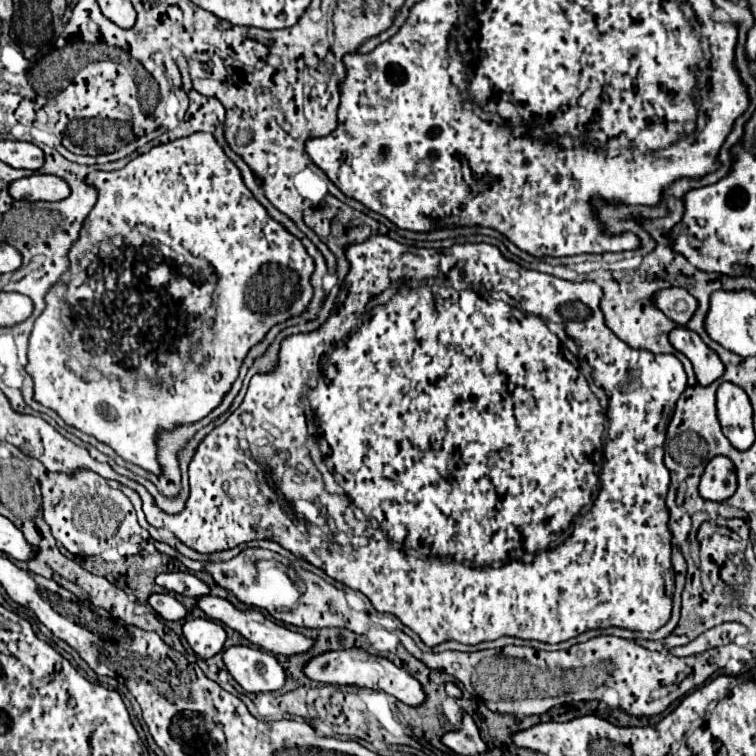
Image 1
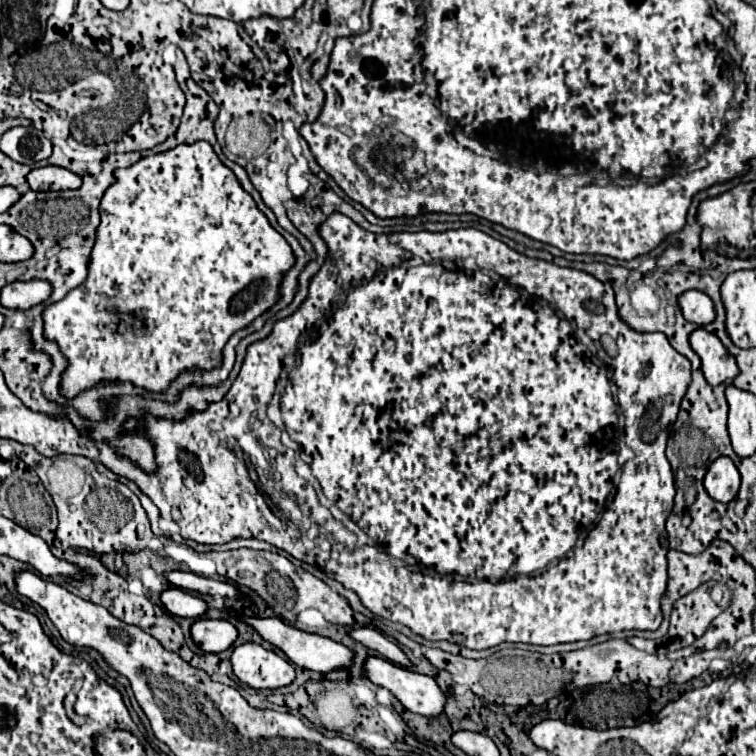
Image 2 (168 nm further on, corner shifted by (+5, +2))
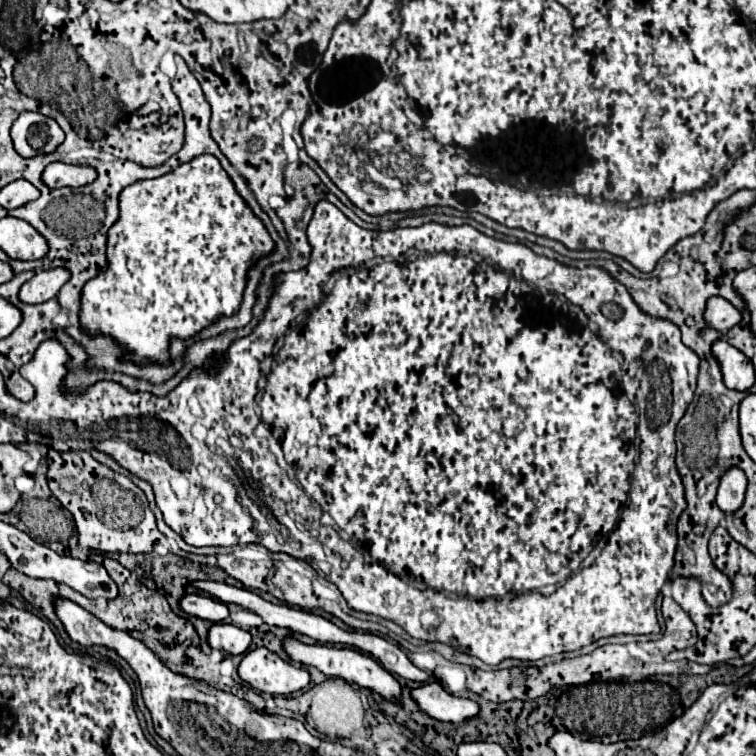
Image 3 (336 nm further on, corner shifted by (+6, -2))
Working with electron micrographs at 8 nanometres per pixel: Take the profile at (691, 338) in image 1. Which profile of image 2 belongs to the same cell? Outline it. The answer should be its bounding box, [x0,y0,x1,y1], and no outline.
[689,328,739,386]

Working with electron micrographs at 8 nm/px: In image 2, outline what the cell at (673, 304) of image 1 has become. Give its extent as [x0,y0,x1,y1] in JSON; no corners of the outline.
[679,290,715,326]

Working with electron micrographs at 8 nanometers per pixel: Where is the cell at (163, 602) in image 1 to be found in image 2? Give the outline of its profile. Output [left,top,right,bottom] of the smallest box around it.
[161,588,207,618]

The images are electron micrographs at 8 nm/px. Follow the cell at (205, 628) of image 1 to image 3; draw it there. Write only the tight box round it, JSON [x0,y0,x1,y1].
[208,624,250,654]

